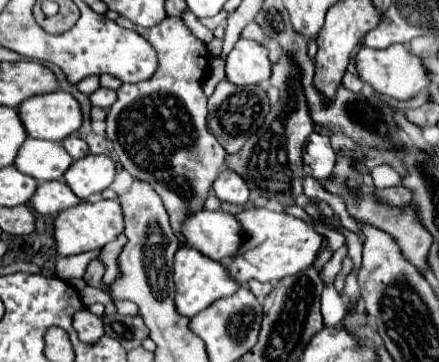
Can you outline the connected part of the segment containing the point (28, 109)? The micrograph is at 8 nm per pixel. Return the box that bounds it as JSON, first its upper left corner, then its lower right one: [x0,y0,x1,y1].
[18,90,82,142]

